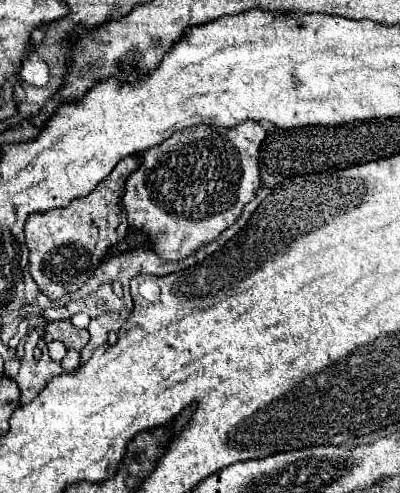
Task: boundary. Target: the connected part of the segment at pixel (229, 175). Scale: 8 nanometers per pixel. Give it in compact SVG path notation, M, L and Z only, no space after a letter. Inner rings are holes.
M253 120L239 124L239 128L197 124L183 132L175 132L169 140L149 148L143 152L143 164L127 178L125 184L123 206L127 210L129 226L145 232L151 238L149 246L165 260L183 260L203 244L213 242L241 216L243 206L251 202L261 188L257 160L263 138L265 130Z

